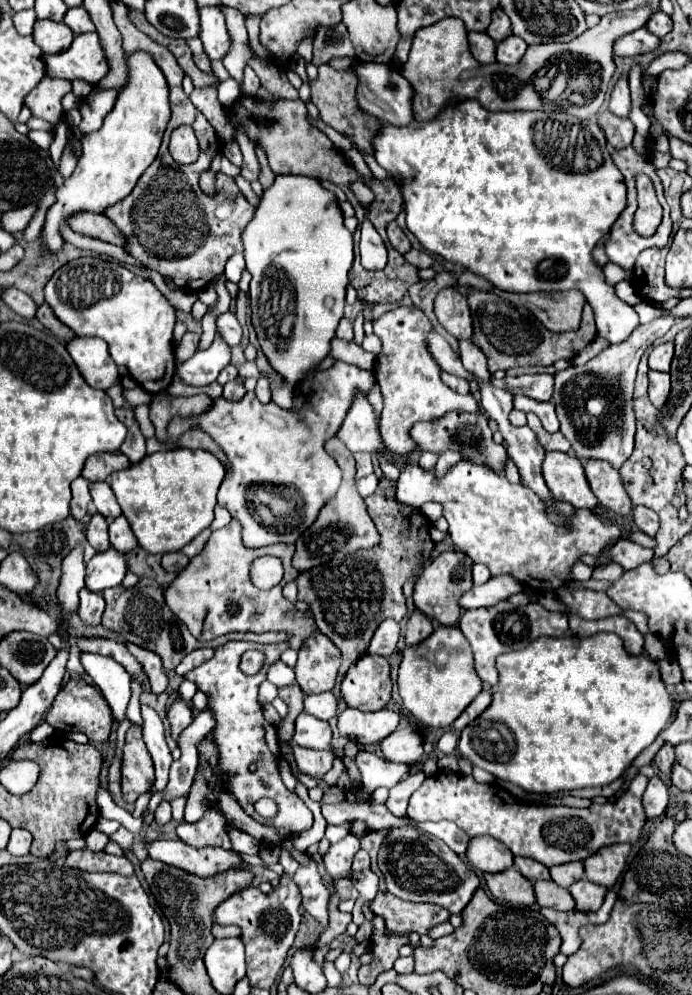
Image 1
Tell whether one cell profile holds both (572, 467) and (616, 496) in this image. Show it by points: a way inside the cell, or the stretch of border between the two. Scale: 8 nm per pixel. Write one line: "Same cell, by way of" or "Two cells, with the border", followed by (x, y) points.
Two cells, with the border (582, 460), (589, 485), (591, 486), (593, 493), (596, 495), (596, 498), (598, 499), (598, 504)

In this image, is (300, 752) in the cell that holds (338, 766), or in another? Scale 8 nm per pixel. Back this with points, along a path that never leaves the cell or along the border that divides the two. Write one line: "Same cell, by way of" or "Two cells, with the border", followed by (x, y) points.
Two cells, with the border (328, 786), (328, 784), (325, 783), (322, 780), (322, 778), (332, 768), (333, 762), (336, 758)

